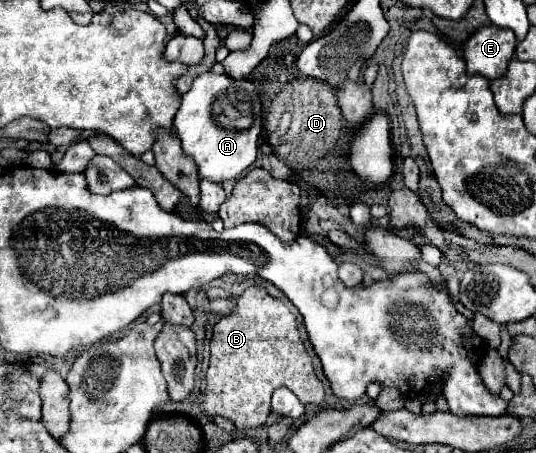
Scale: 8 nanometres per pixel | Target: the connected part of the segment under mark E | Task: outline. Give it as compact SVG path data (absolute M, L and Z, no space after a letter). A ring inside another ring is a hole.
M486 25L480 27L464 45L464 61L470 75L482 75L488 81L504 75L508 61L514 57L514 31Z

